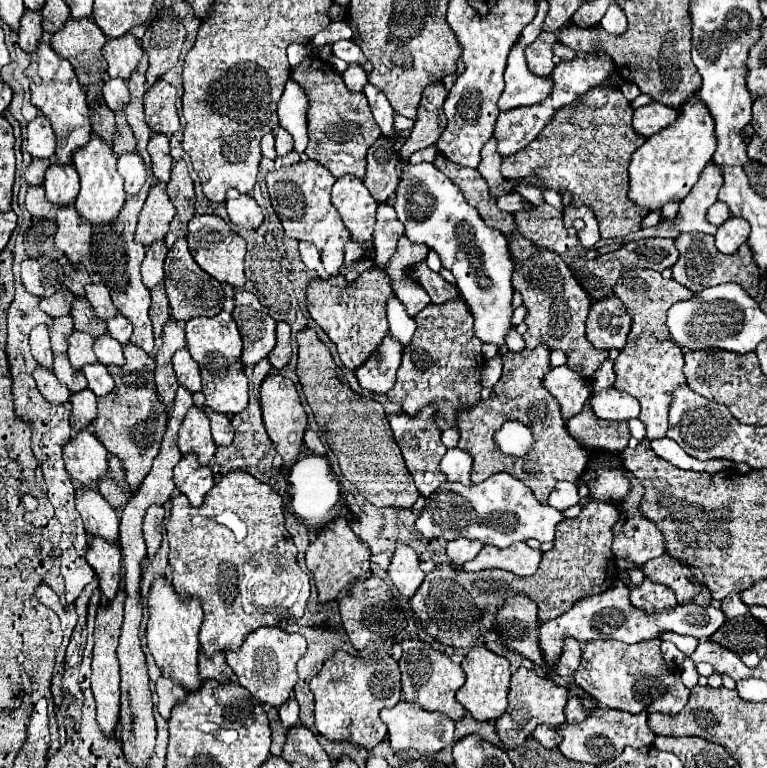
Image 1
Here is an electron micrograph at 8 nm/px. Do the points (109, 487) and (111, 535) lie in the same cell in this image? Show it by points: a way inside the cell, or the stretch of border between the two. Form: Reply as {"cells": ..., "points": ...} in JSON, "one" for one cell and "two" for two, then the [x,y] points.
{"cells":"two","points":[[97,489],[99,489],[103,498],[113,508],[120,510]]}

